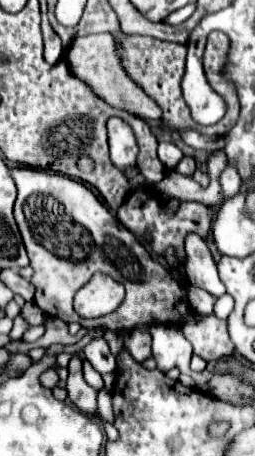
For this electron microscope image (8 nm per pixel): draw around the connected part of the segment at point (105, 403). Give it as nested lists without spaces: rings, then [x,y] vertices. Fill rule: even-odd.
[[[101,389],[99,391],[99,417],[103,417],[103,421],[113,423],[113,407],[111,407],[111,391],[109,389]]]

